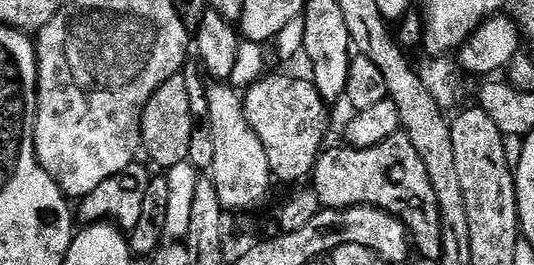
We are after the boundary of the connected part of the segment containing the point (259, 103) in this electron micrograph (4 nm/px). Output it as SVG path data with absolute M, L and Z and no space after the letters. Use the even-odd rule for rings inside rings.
M264 75L261 81L246 89L243 96L245 118L249 118L251 129L261 138L261 146L265 146L265 154L269 157L269 170L276 181L283 184L295 184L312 175L315 164L324 151L323 139L327 136L327 108L323 95L315 89L310 79L294 80L291 76Z

